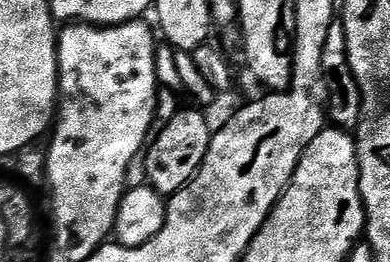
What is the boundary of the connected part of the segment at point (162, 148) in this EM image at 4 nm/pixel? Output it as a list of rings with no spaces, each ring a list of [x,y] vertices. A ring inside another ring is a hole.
[[[191,108],[192,109],[184,109],[181,113],[174,114],[173,117],[165,123],[164,130],[162,130],[160,134],[157,132],[155,136],[151,138],[150,144],[143,154],[144,176],[147,184],[161,195],[171,195],[179,191],[179,189],[183,189],[187,181],[189,181],[202,167],[202,163],[208,154],[208,148],[212,142],[212,135],[214,132],[213,126],[208,126],[208,121],[200,114],[203,112],[201,112],[199,108]]]

